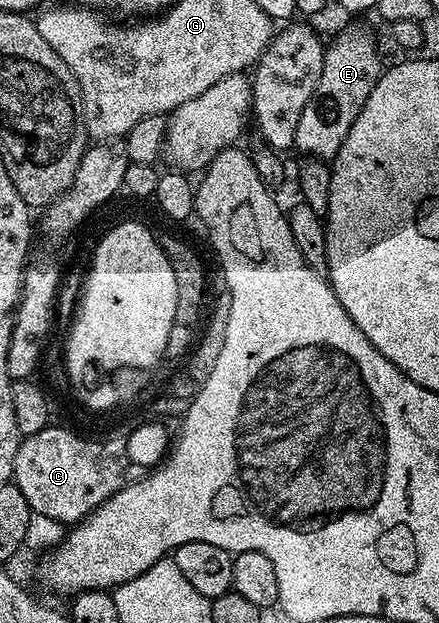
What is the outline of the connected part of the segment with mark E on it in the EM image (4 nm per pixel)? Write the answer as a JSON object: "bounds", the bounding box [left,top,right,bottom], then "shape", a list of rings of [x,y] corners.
{"bounds":[293,29,383,159],"shape":[[[345,29],[333,42],[328,42],[323,75],[319,75],[315,95],[307,107],[303,107],[303,115],[295,131],[293,144],[296,150],[305,152],[313,159],[333,158],[339,147],[343,147],[343,139],[347,139],[347,131],[351,131],[355,119],[359,119],[359,111],[363,111],[371,91],[375,91],[382,72],[383,64],[377,54],[377,45],[367,30]]]}

